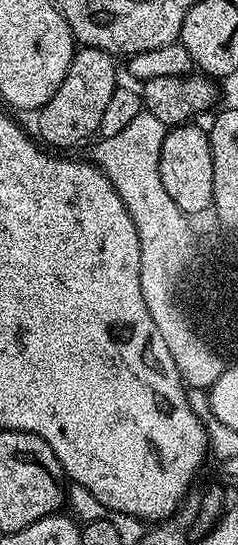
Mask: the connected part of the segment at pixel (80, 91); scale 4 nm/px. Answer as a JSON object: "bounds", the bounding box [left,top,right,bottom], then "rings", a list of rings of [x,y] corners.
{"bounds":[38,48,117,151],"rings":[[[80,48],[74,59],[69,63],[69,71],[65,79],[61,79],[61,87],[38,110],[39,134],[38,140],[44,146],[55,151],[71,151],[74,145],[82,143],[86,137],[94,138],[99,132],[99,124],[105,112],[105,106],[117,87],[115,81],[116,58],[100,49]]]}

